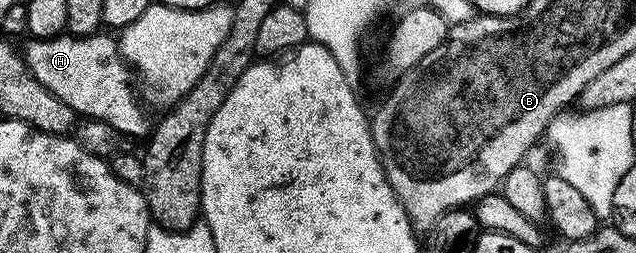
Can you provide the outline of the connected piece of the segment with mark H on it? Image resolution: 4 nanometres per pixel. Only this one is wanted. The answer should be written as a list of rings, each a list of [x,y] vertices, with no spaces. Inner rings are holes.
[[[104,31],[90,34],[88,37],[61,35],[42,39],[33,37],[22,45],[22,56],[28,64],[28,70],[66,107],[73,109],[81,118],[93,117],[110,127],[114,127],[125,138],[147,138],[150,133],[148,113],[132,86],[133,70],[124,56],[115,36],[107,37]]]

